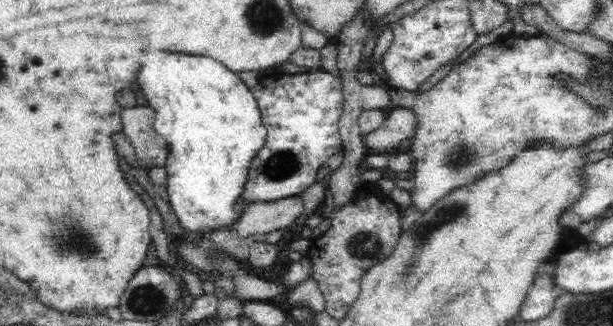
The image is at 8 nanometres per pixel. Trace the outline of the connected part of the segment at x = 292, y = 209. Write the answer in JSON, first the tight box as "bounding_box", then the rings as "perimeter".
{"bounding_box":[233,196,305,238],"perimeter":[[[298,196],[273,202],[257,201],[242,206],[241,218],[233,226],[233,231],[243,237],[262,238],[267,232],[295,224],[303,212],[305,206]]]}

